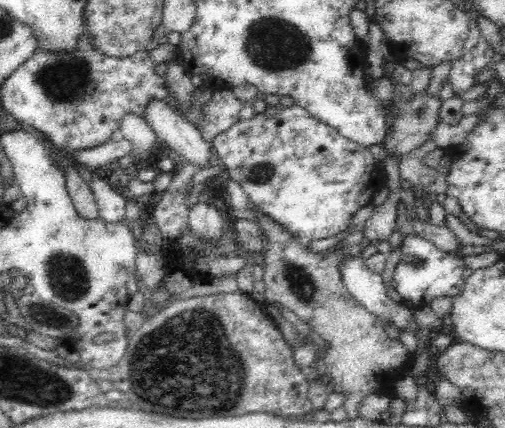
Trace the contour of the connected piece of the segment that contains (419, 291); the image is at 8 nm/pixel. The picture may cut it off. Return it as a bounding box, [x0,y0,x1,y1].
[392,232,467,311]

